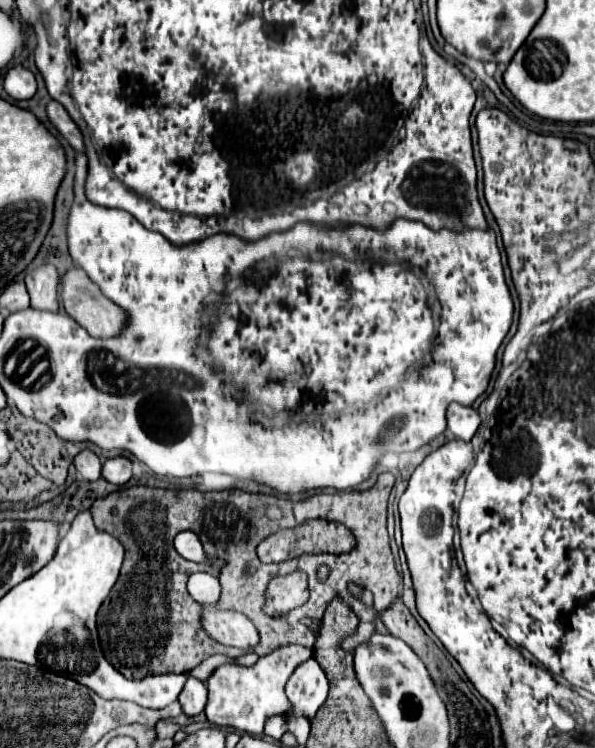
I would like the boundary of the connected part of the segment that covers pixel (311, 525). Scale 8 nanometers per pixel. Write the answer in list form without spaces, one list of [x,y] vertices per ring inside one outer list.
[[[306,520],[296,528],[278,530],[276,534],[270,534],[268,538],[264,538],[256,548],[256,554],[258,554],[260,562],[270,564],[270,562],[284,562],[290,558],[298,558],[300,554],[318,554],[318,552],[340,554],[340,552],[352,550],[354,544],[356,544],[356,540],[344,524],[336,524],[336,522],[328,522],[328,520]]]

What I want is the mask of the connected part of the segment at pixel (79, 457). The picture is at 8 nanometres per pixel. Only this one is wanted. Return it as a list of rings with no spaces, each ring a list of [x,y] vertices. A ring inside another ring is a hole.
[[[82,450],[74,456],[74,466],[84,480],[98,480],[102,472],[102,460],[92,450]]]

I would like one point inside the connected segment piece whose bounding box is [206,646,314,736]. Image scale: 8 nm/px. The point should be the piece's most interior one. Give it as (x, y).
(242, 697)

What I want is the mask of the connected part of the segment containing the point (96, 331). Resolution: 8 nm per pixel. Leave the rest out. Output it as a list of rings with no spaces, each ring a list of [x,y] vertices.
[[[72,268],[68,270],[68,276],[62,278],[62,302],[66,312],[94,338],[116,338],[126,328],[124,322],[128,314],[118,304],[108,300],[82,268]]]

